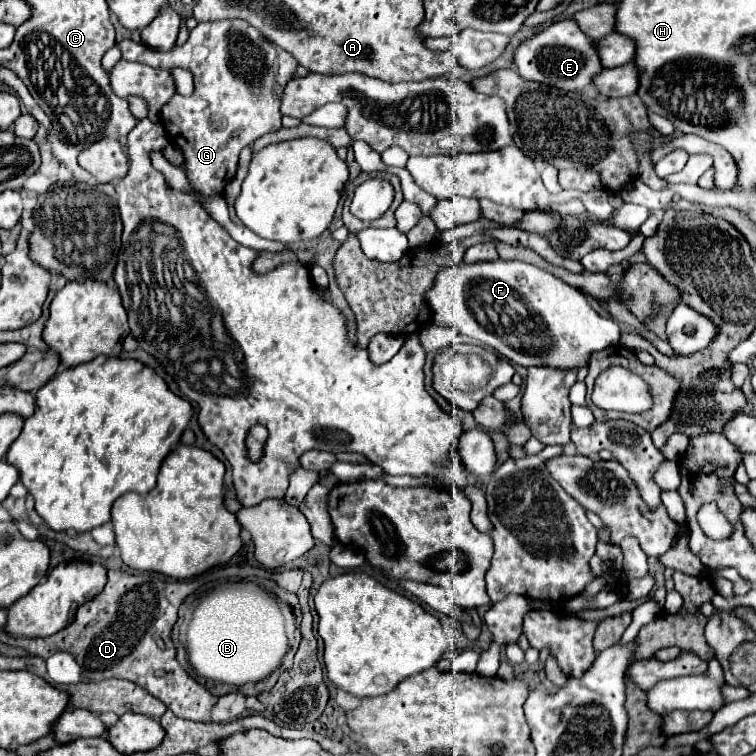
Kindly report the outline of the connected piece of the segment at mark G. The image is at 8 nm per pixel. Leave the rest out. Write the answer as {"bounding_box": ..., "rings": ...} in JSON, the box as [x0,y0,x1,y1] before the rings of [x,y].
{"bounding_box":[118,21,298,197],"rings":[[[208,21],[208,23],[198,23],[198,25],[190,31],[188,41],[186,41],[184,45],[180,45],[180,47],[174,47],[174,49],[168,51],[168,53],[158,53],[158,51],[146,49],[146,47],[142,47],[140,43],[134,43],[132,39],[124,39],[124,41],[120,41],[118,45],[120,45],[120,51],[122,51],[122,59],[126,59],[126,61],[138,61],[138,63],[146,63],[146,65],[150,65],[150,67],[160,67],[160,69],[164,69],[164,67],[184,67],[184,69],[188,69],[188,71],[194,75],[194,93],[188,95],[188,97],[184,97],[184,95],[174,95],[174,97],[162,107],[162,111],[160,111],[160,119],[164,121],[164,127],[166,127],[168,135],[172,135],[174,143],[184,151],[184,157],[186,157],[184,173],[186,173],[188,183],[192,185],[192,189],[194,189],[196,193],[200,193],[202,197],[222,195],[226,183],[228,183],[228,181],[236,175],[236,171],[238,171],[240,151],[242,151],[244,147],[252,145],[258,137],[262,137],[262,135],[266,135],[266,133],[274,133],[274,131],[278,131],[278,129],[282,127],[280,101],[282,101],[284,85],[294,77],[298,63],[296,63],[296,59],[294,59],[290,53],[286,53],[286,51],[280,49],[278,45],[272,45],[272,41],[268,41],[258,29],[252,29],[252,25],[248,25],[248,21]]]}

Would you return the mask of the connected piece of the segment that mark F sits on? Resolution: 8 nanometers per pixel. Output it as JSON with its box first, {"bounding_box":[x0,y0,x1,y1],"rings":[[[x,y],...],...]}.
{"bounding_box":[424,259,620,369],"rings":[[[496,259],[478,261],[474,265],[448,265],[436,273],[436,281],[424,297],[432,309],[434,325],[452,327],[454,331],[486,347],[492,347],[508,361],[522,367],[548,365],[556,369],[578,369],[588,363],[590,353],[596,353],[620,341],[620,325],[614,319],[598,315],[578,289],[552,277],[548,271],[524,261]]]}

